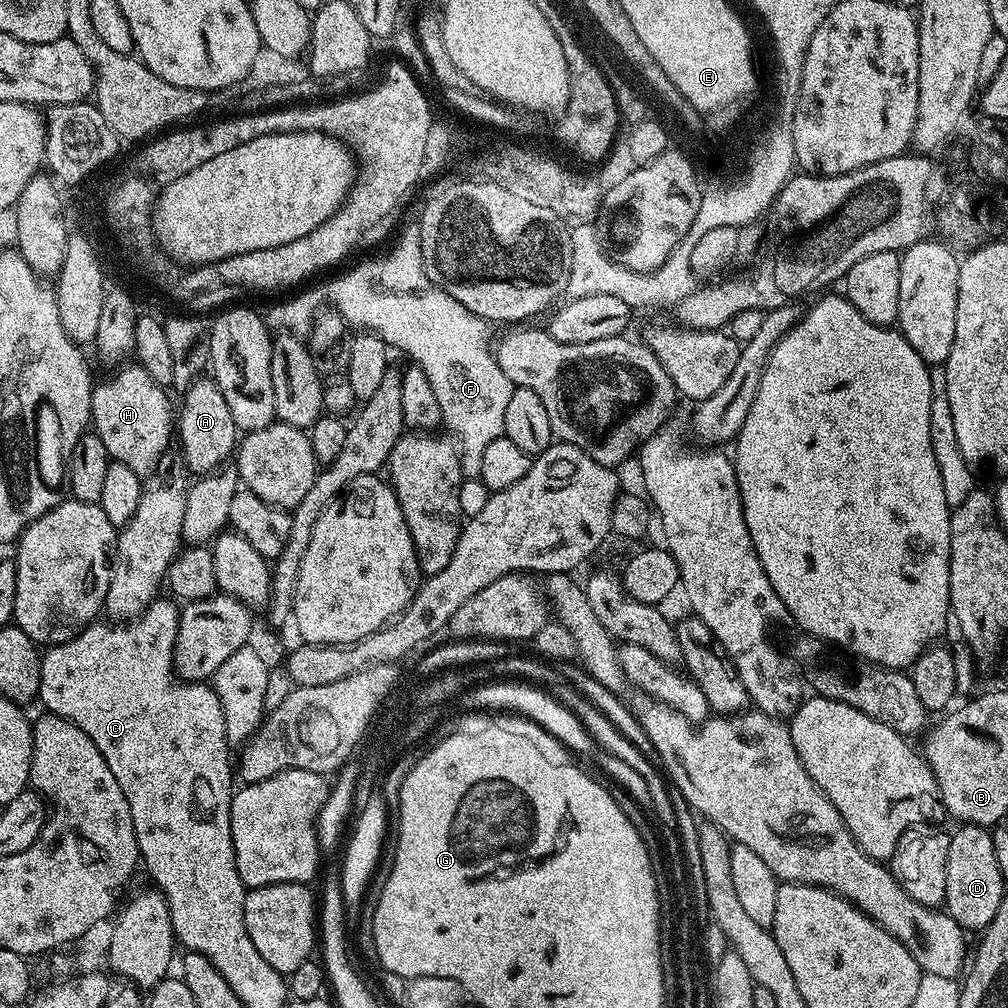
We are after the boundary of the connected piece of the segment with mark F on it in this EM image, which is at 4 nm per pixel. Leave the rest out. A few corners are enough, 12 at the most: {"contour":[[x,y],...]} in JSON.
{"contour":[[420,225],[328,284],[430,378],[479,477],[513,384],[489,321],[427,276]]}

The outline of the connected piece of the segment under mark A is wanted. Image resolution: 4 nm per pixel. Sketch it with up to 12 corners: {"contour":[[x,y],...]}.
{"contour":[[211,378],[178,404],[178,444],[192,474],[216,471],[238,447]]}

